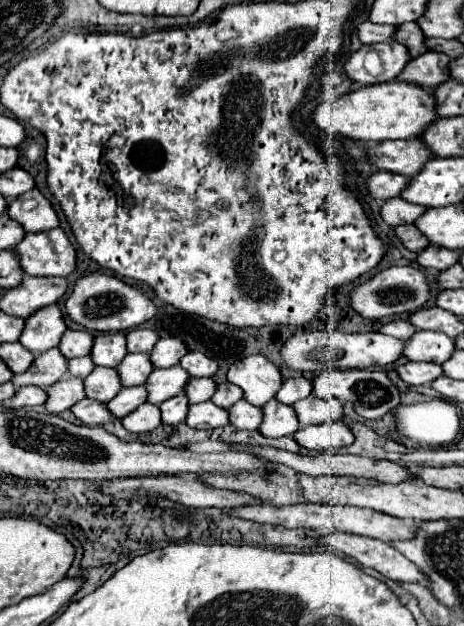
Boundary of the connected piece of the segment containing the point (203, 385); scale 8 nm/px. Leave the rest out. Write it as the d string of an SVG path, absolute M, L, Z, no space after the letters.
M201 377L201 379L189 379L189 383L183 387L183 393L189 403L201 403L209 401L215 391L215 383L211 377Z

